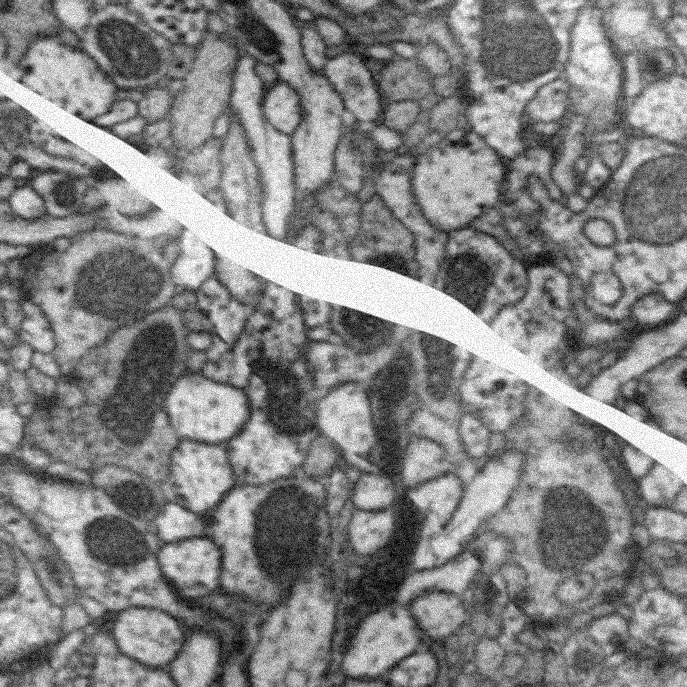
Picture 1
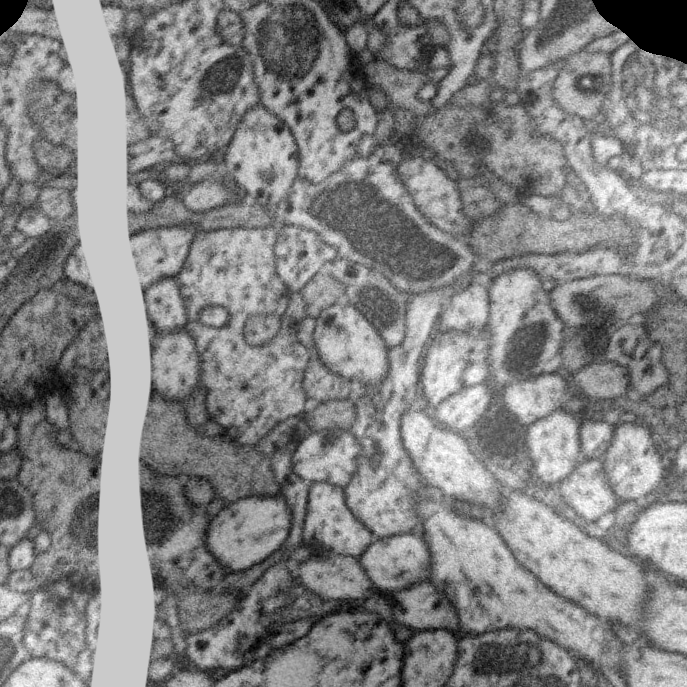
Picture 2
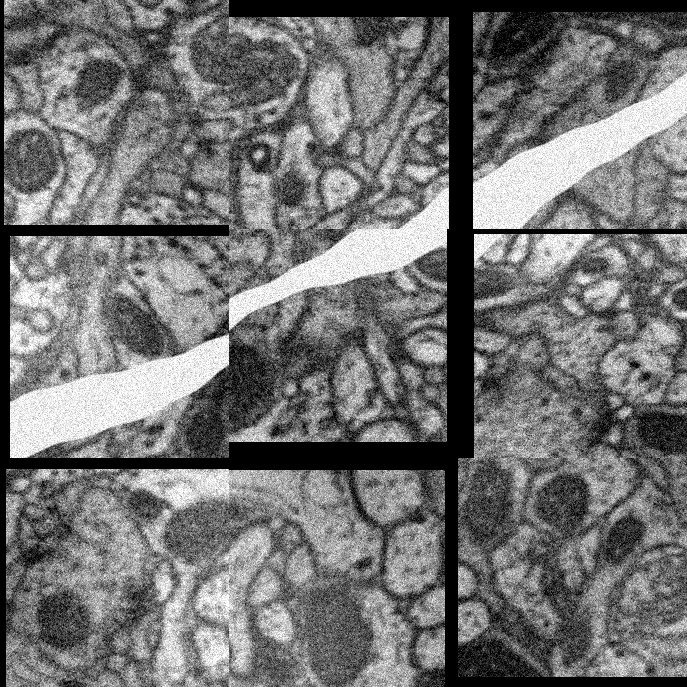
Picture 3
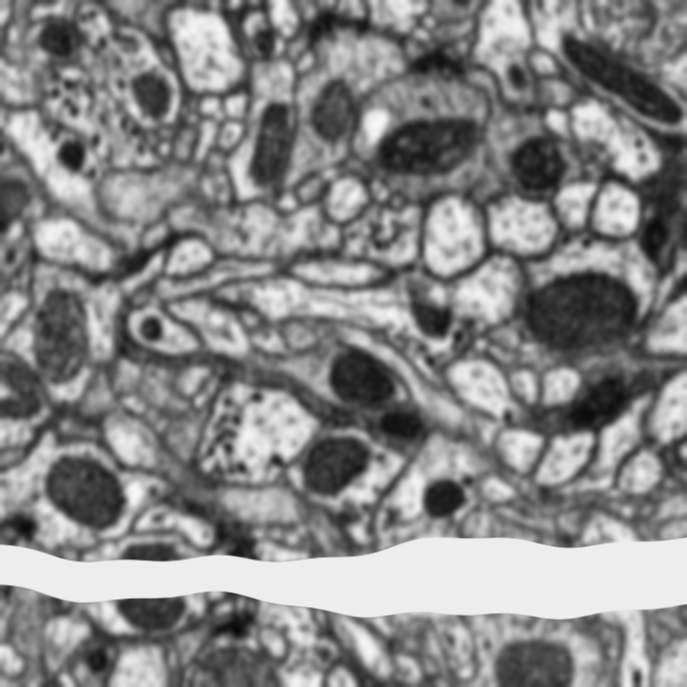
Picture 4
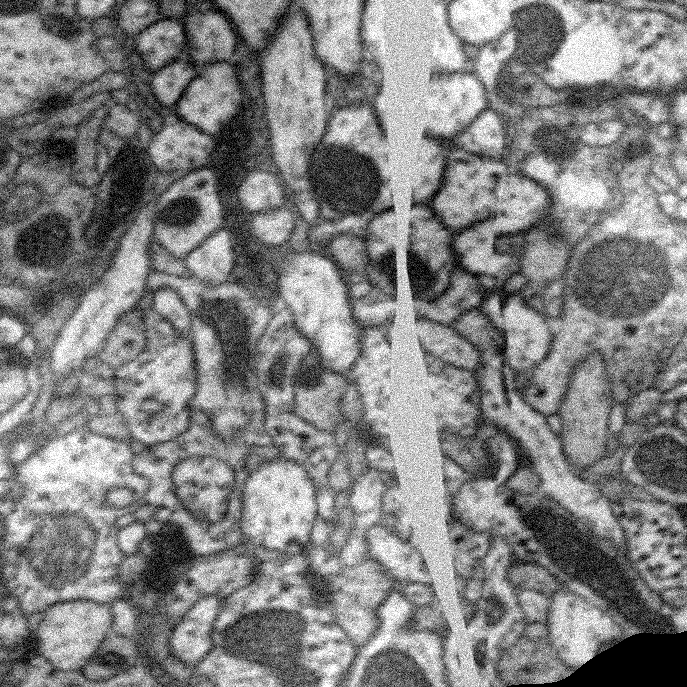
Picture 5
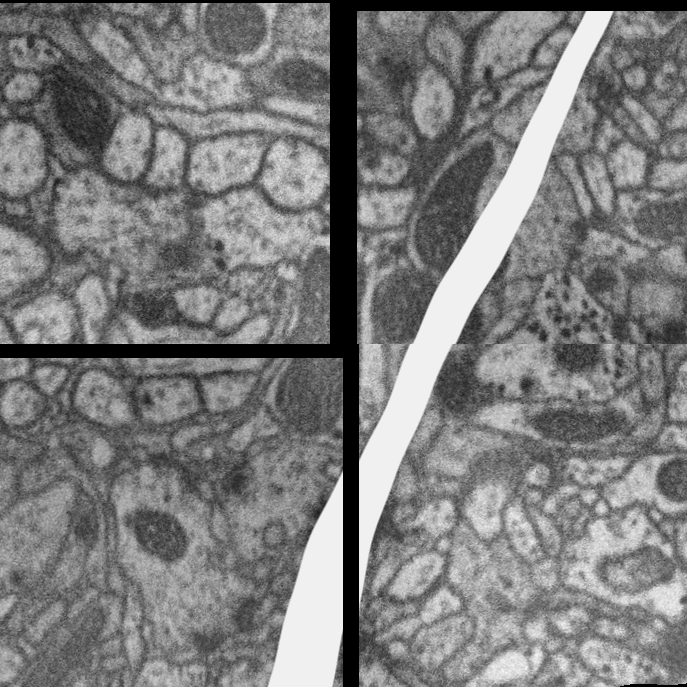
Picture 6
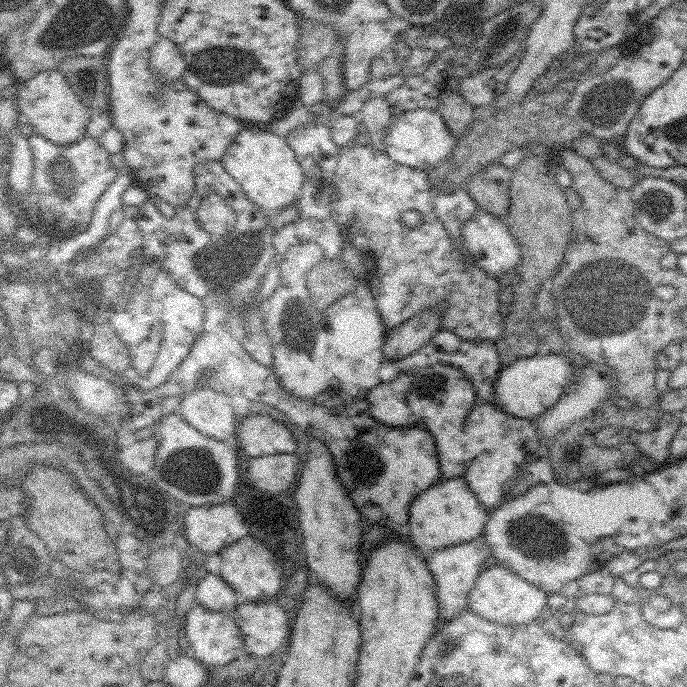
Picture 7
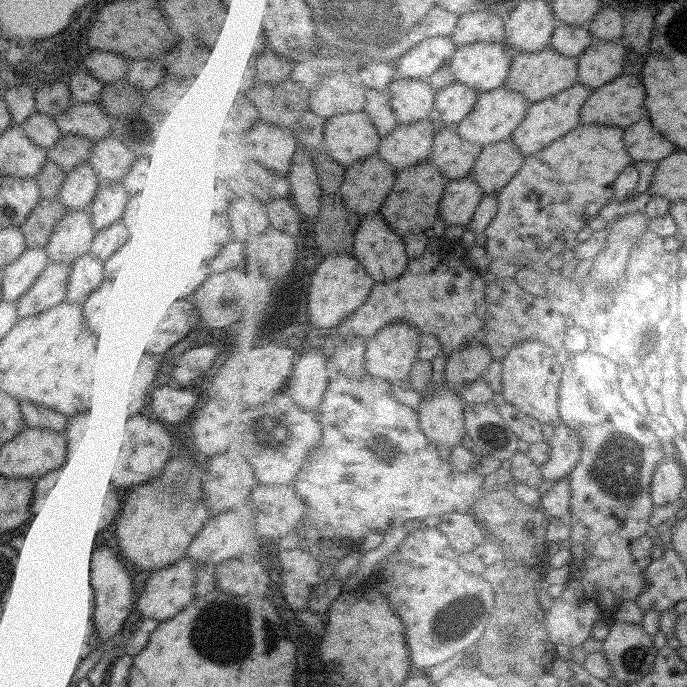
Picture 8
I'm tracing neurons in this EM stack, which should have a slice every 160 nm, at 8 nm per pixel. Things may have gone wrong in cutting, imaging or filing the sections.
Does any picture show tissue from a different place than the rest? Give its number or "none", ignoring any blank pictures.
8

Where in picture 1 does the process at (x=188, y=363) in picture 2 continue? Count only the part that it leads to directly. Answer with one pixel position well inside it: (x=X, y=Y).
(x=195, y=266)

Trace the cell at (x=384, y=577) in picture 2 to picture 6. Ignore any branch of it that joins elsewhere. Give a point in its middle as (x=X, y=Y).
(x=124, y=157)

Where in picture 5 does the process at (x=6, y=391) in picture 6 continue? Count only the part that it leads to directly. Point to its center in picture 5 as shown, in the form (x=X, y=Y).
(x=157, y=45)

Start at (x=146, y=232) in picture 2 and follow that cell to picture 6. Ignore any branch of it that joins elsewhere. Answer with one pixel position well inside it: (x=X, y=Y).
(x=627, y=165)

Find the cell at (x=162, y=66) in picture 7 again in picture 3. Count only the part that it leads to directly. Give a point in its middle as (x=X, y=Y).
(x=81, y=159)

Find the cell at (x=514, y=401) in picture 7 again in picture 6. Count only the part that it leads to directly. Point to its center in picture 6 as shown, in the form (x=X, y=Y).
(x=295, y=176)

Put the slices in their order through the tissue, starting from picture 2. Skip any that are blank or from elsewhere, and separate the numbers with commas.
2, 7, 5, 1, 4, 3, 6

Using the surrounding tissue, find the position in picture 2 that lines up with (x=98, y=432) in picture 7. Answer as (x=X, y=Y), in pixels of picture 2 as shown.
(x=571, y=251)

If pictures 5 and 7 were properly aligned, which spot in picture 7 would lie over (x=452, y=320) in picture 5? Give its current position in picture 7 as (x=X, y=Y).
(x=448, y=331)

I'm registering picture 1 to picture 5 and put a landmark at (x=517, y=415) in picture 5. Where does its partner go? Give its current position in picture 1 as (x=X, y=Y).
(x=257, y=141)

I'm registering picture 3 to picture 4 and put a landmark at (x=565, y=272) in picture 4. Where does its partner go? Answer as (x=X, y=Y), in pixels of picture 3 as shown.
(x=376, y=596)

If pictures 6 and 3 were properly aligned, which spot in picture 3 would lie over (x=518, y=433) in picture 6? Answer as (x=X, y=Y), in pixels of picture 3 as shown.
(x=108, y=331)

